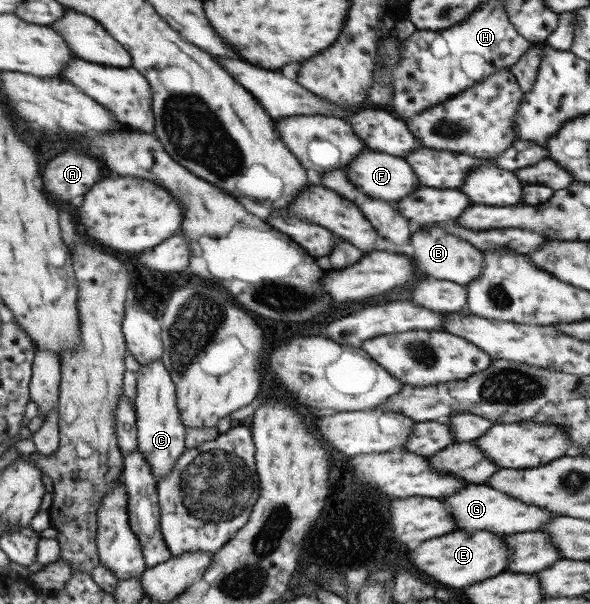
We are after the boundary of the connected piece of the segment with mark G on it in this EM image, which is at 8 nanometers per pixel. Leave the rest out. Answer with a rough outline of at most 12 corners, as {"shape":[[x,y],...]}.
{"shape":[[488,484],[441,497],[461,530],[535,532],[556,517]]}

